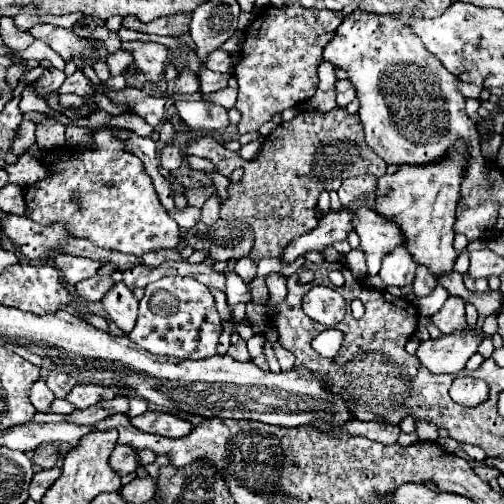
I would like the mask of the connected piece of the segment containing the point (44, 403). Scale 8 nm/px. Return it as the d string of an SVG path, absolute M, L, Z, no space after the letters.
M39 378L33 386L31 386L31 394L29 394L29 400L31 404L39 410L39 412L47 412L49 404L53 402L53 392L47 388L47 382L45 378Z

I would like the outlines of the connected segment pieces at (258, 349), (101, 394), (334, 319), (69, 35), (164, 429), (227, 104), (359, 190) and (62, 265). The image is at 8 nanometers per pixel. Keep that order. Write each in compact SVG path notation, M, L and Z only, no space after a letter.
M253 334L253 336L247 340L247 348L249 348L251 358L257 358L257 356L263 354L263 344L265 344L265 336L263 336L263 334Z
M77 384L65 400L71 402L75 408L89 408L101 400L111 400L119 392L117 386L101 386L101 384Z
M311 286L311 290L301 300L301 308L309 318L325 324L327 328L333 328L337 322L343 320L347 304L343 296L333 288Z
M35 24L29 30L37 40L49 44L57 54L63 56L63 60L71 58L93 58L95 56L95 46L89 44L87 40L79 40L73 30L59 28L53 24Z
M147 410L141 416L131 418L131 422L143 432L153 432L167 438L181 438L193 430L193 426L179 416L165 414L165 412L151 412L151 410Z
M226 88L222 93L218 91L216 93L205 94L205 96L203 94L203 100L213 102L217 105L219 101L224 108L232 108L235 106L237 100L237 90Z
M371 174L347 178L337 190L341 204L345 206L345 204L351 204L357 196L365 196L365 192L371 192L371 188L375 188L375 184L377 184L377 176L371 176Z
M59 254L53 258L55 264L59 264L57 268L63 274L63 280L67 286L75 286L77 282L91 278L97 268L101 266L101 262L89 260L89 258L79 258L79 256L71 256L71 254Z

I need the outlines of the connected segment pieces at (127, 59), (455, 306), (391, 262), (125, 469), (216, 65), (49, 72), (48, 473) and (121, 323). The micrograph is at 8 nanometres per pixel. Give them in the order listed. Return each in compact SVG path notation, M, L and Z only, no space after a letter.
M120 49L107 57L107 63L111 76L121 74L134 61L131 53Z
M449 296L443 304L443 308L431 316L433 324L443 332L449 334L453 330L465 328L465 300L459 296Z
M395 248L393 252L389 252L389 256L385 256L379 278L387 286L405 286L413 282L415 270L417 270L417 262L407 252L407 248Z
M117 444L113 454L111 454L111 466L115 468L115 472L119 472L119 476L131 474L137 468L137 452L129 446L129 444Z
M215 50L215 52L211 52L207 56L205 68L215 70L215 72L227 72L227 74L231 74L233 72L233 62L231 62L231 58L229 58L229 54L225 50Z
M47 68L45 72L43 72L43 76L37 80L37 84L35 84L35 92L37 92L37 96L43 96L43 92L49 92L49 90L57 90L63 82L65 82L65 72L63 70L57 70L57 68Z
M51 468L51 470L41 470L41 472L37 472L37 474L33 476L33 480L31 480L29 496L31 496L33 500L41 500L43 494L47 492L49 484L53 484L53 480L57 480L57 476L61 474L59 470L61 470L61 468Z
M117 282L101 300L105 312L109 314L109 318L125 332L129 334L135 326L135 320L137 320L137 308L139 308L139 302L137 298L133 296L133 292L123 284L123 282Z

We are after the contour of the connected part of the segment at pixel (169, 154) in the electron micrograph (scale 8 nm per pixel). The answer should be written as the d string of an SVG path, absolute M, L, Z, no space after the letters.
M165 146L161 152L159 152L159 160L161 160L161 166L169 172L173 172L175 168L181 166L183 162L183 156L181 156L181 150L177 146Z

